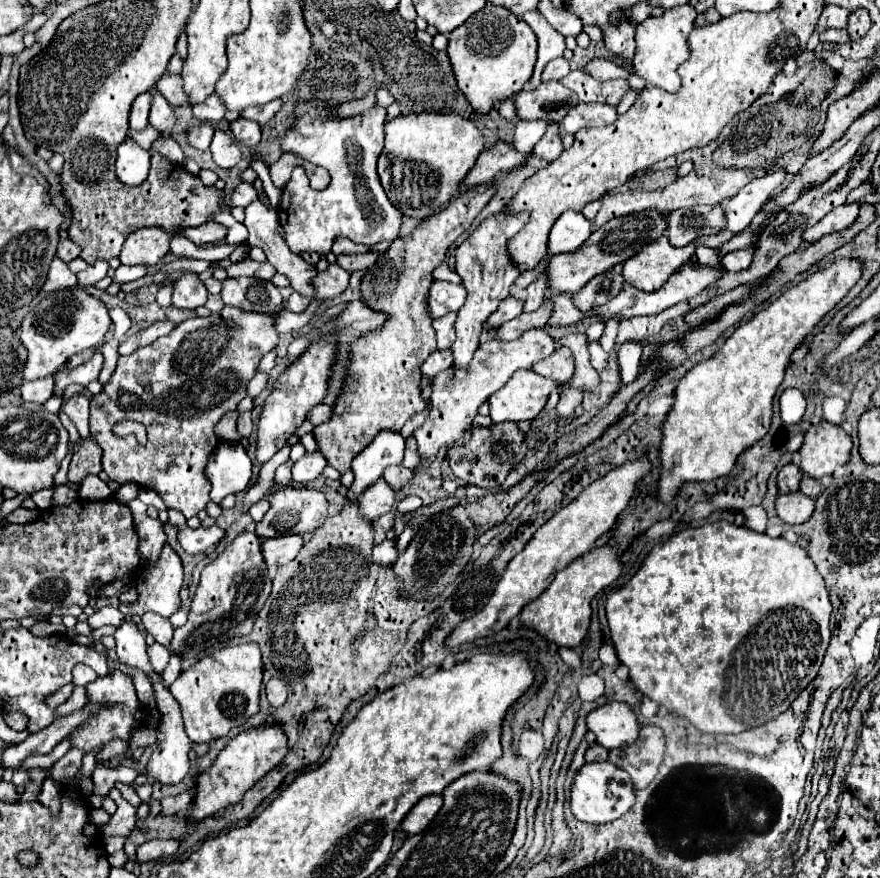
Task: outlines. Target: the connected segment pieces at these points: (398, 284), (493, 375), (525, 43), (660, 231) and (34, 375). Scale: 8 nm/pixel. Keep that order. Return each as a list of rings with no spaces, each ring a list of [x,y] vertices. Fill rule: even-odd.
[[[486,184],[486,188],[476,186],[464,190],[438,214],[424,218],[406,236],[398,236],[390,248],[380,254],[382,258],[364,272],[360,282],[362,302],[372,310],[384,312],[386,320],[376,330],[362,334],[350,344],[350,364],[344,388],[332,408],[332,418],[314,428],[318,450],[340,474],[350,470],[352,460],[374,440],[378,432],[400,432],[406,420],[426,410],[420,390],[420,366],[428,354],[436,350],[436,334],[428,312],[428,292],[434,282],[432,272],[446,260],[448,248],[472,226],[474,218],[490,202],[494,192],[492,184]]]
[[[528,330],[516,340],[490,340],[480,344],[468,368],[450,366],[448,370],[440,372],[432,382],[432,408],[428,418],[414,432],[420,456],[418,470],[430,468],[442,446],[454,444],[468,428],[472,428],[472,420],[478,416],[478,408],[490,398],[490,394],[500,390],[518,368],[532,368],[536,362],[548,358],[554,350],[554,338],[546,330]]]
[[[486,4],[474,18],[468,18],[458,30],[448,34],[448,56],[458,86],[480,114],[522,90],[536,64],[536,48],[538,38],[532,28],[510,10],[494,4]]]
[[[644,210],[644,212],[628,214],[628,216],[606,222],[606,226],[590,234],[582,250],[558,254],[550,258],[550,264],[546,268],[546,274],[550,278],[550,290],[552,292],[578,292],[590,278],[604,274],[618,262],[626,262],[628,258],[636,256],[646,244],[664,236],[666,228],[668,228],[668,214],[662,214],[656,210]]]
[[[66,288],[46,294],[36,308],[32,308],[20,326],[20,340],[28,350],[24,366],[24,380],[38,380],[64,368],[70,356],[94,348],[102,342],[112,320],[102,300],[88,294],[84,288]]]

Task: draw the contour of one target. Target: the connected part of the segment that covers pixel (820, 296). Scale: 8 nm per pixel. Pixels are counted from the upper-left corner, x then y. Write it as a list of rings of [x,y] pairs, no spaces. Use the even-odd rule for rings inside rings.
[[[838,258],[836,262],[822,266],[818,272],[810,274],[806,280],[786,290],[764,310],[756,312],[746,324],[738,326],[716,354],[698,362],[692,370],[686,372],[674,392],[676,402],[672,406],[672,412],[664,422],[664,438],[660,446],[662,472],[658,492],[658,498],[662,502],[670,502],[678,492],[680,484],[684,482],[710,482],[720,476],[726,476],[736,464],[738,454],[750,448],[762,436],[766,436],[772,418],[772,400],[784,380],[786,368],[790,366],[792,352],[806,340],[806,336],[820,324],[820,320],[850,292],[850,288],[862,278],[862,272],[864,262],[858,258]]]

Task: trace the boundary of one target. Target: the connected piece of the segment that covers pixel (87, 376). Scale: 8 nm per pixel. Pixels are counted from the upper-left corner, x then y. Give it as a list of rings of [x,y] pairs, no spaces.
[[[96,350],[96,354],[88,362],[84,362],[82,366],[78,366],[74,370],[58,370],[58,374],[56,374],[56,390],[54,390],[56,396],[62,396],[64,388],[68,384],[88,386],[90,382],[98,380],[100,368],[102,368],[102,354]]]

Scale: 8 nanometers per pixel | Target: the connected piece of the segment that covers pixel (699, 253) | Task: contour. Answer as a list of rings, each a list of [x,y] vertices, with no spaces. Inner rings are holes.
[[[698,246],[698,248],[696,248],[696,258],[698,258],[702,264],[706,264],[706,266],[712,266],[712,268],[722,270],[718,250],[712,250],[712,248],[706,248],[706,246]]]

